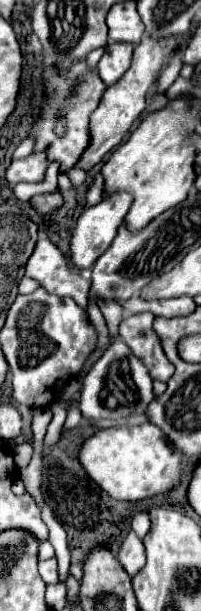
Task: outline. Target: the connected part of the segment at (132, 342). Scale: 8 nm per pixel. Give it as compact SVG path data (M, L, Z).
M151 312L134 314L124 318L120 324L120 338L126 346L146 364L150 378L166 382L174 374L174 366L166 360L162 352L160 338L154 334L153 322L155 316Z

